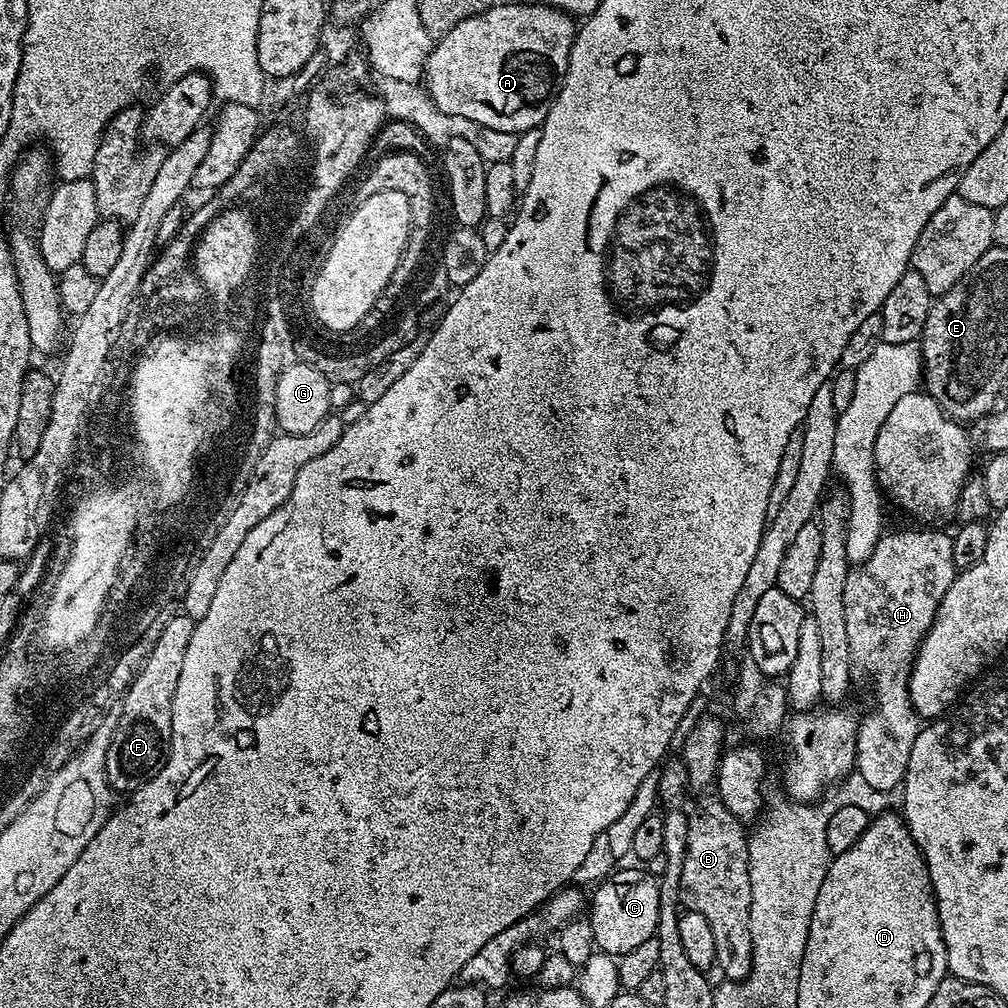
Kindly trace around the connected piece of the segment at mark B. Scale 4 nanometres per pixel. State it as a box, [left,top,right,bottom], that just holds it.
[680,795,752,980]

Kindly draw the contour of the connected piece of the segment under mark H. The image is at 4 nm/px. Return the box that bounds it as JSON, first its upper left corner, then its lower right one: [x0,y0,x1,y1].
[844,532,958,794]

